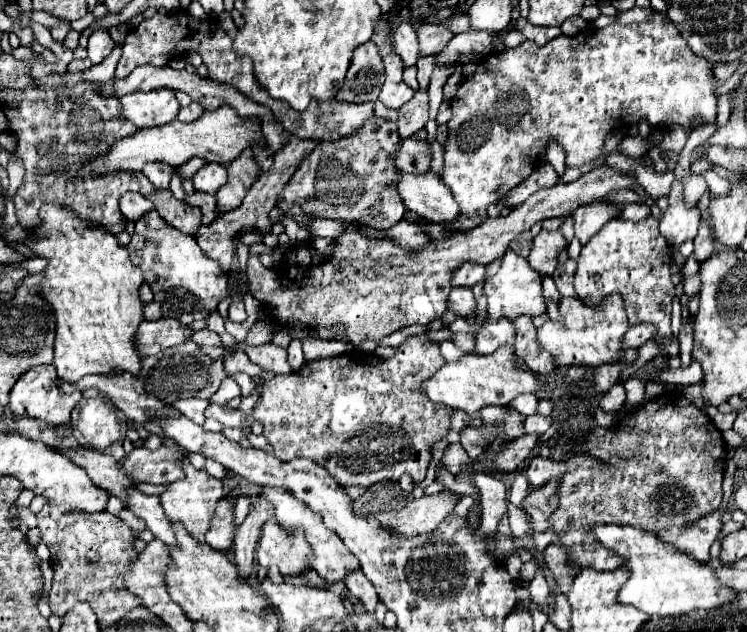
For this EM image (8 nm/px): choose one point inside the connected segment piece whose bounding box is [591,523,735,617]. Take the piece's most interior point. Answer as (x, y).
(663, 581)

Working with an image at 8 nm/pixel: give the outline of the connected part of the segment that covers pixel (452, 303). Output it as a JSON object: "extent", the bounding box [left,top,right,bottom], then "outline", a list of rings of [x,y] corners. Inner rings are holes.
{"extent":[447,287,475,317],"outline":[[[453,287],[447,297],[447,309],[451,309],[459,317],[475,313],[475,299],[473,299],[471,289],[469,287]]]}

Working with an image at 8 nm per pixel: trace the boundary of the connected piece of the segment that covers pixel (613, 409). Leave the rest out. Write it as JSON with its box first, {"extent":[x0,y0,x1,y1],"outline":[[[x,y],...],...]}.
{"extent":[599,383,625,415],"outline":[[[615,383],[599,399],[599,409],[605,411],[605,413],[611,413],[611,415],[615,415],[623,405],[625,405],[625,387],[623,387],[623,383]]]}

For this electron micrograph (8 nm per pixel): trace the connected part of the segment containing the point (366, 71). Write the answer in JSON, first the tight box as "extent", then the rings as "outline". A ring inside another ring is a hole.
{"extent":[337,41,383,103],"outline":[[[367,41],[353,51],[351,67],[347,71],[341,91],[337,93],[337,99],[347,103],[377,101],[381,85],[383,85],[381,55],[377,51],[377,45],[373,41]]]}

